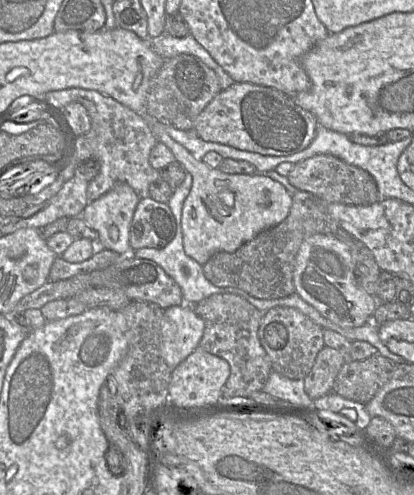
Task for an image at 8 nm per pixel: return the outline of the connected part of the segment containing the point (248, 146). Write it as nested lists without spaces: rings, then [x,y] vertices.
[[[247,82],[234,83],[217,94],[196,118],[193,131],[207,142],[216,142],[236,149],[269,156],[289,156],[307,148],[313,141],[318,121],[309,111],[298,106],[293,98],[277,89]]]

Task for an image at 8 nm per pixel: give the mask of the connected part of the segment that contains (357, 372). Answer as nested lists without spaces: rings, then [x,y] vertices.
[[[379,352],[365,360],[347,360],[336,377],[332,391],[367,404],[391,379],[397,365]]]

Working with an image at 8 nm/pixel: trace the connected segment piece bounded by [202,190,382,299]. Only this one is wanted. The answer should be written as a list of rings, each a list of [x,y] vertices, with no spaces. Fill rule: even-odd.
[[[296,191],[287,218],[280,224],[263,231],[243,244],[235,252],[218,252],[202,265],[205,277],[218,287],[236,287],[260,299],[276,299],[296,292],[294,269],[296,256],[304,240],[315,234],[336,237],[350,248],[355,276],[359,285],[370,295],[376,296],[382,270],[373,253],[360,241],[346,232],[328,214],[325,202],[312,193]]]

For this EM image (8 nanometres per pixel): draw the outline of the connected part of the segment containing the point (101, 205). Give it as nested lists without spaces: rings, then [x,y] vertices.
[[[116,182],[108,192],[87,204],[81,218],[98,233],[102,247],[127,256],[131,253],[130,224],[139,201],[128,184]]]

